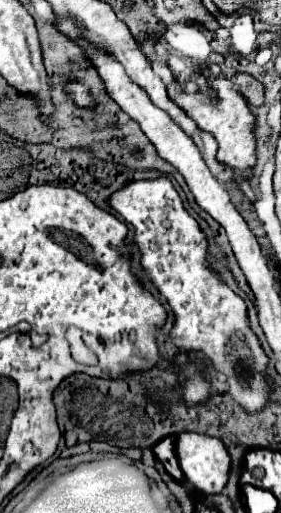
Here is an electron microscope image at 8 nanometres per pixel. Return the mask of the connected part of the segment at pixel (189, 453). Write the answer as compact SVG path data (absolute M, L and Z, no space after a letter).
M184 431L176 435L176 457L186 481L202 493L220 493L228 479L230 457L220 439Z

